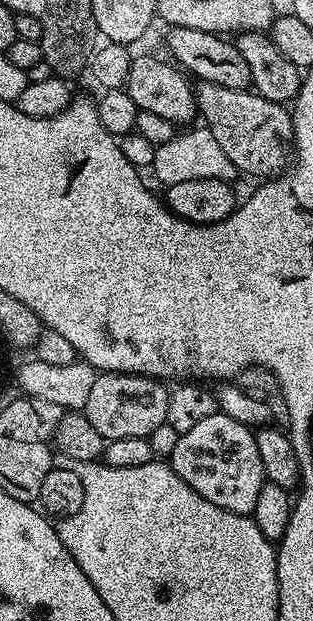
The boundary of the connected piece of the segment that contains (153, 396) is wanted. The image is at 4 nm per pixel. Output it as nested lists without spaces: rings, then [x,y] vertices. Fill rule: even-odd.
[[[104,372],[92,382],[84,414],[96,434],[109,442],[124,438],[150,438],[158,426],[166,423],[170,392],[161,379],[136,376],[132,372]]]

